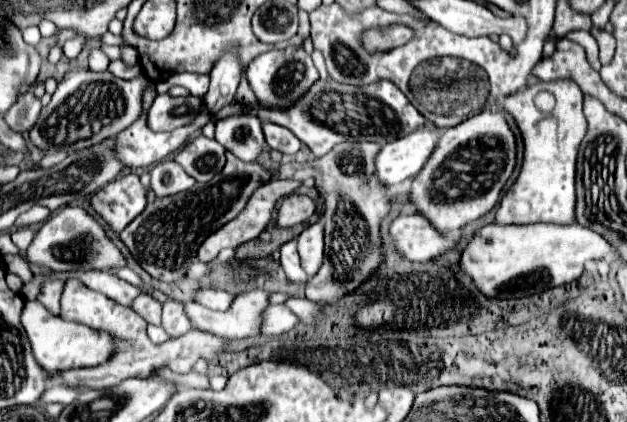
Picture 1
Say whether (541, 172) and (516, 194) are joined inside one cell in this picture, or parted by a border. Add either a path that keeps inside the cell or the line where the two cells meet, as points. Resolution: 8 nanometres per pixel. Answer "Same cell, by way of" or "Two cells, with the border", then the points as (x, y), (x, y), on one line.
Same cell, by way of (531, 188)

